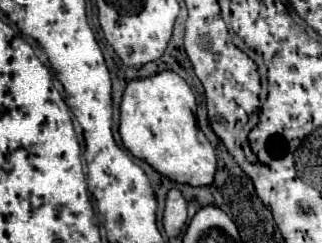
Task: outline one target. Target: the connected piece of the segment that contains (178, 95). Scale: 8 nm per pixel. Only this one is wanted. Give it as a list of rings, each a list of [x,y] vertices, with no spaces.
[[[161,71],[147,79],[131,81],[123,93],[119,135],[123,145],[157,173],[175,183],[203,187],[213,183],[215,151],[195,123],[195,97],[191,87],[173,71]]]

